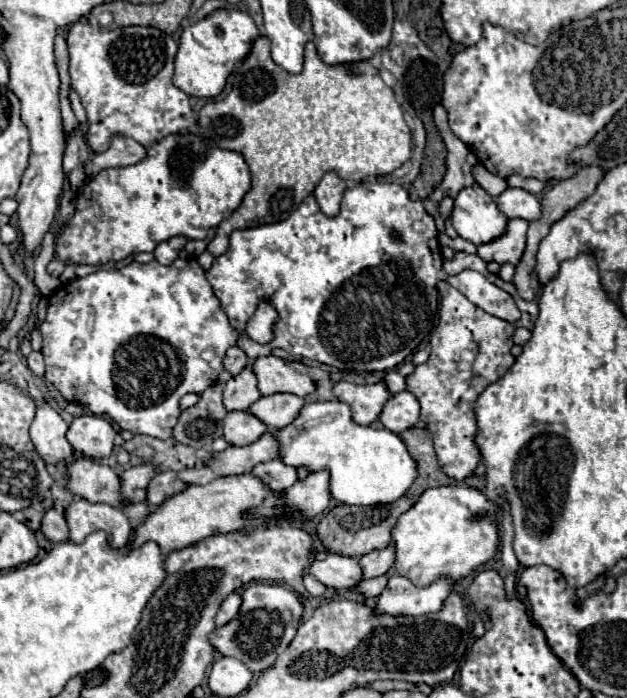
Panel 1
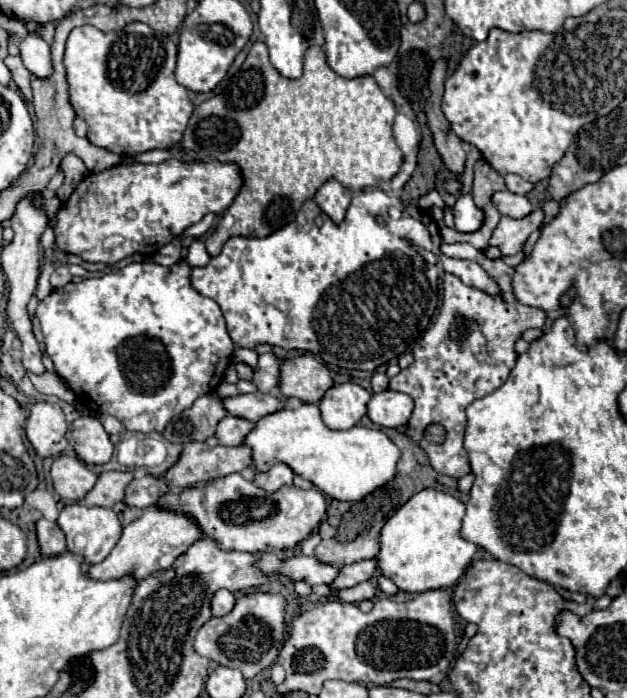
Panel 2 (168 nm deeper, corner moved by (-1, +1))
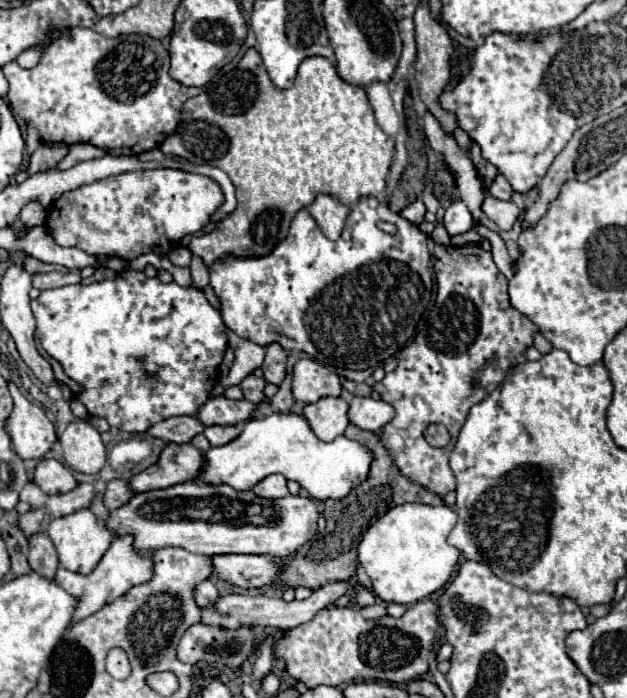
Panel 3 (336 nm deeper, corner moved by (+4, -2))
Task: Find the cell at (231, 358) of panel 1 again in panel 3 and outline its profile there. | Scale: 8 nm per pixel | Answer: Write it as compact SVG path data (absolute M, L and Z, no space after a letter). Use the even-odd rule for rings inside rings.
M247 376L241 384L241 390L245 394L245 400L253 402L253 404L263 404L263 402L269 402L269 398L265 396L263 388L265 388L265 380L263 378L257 378L257 376Z

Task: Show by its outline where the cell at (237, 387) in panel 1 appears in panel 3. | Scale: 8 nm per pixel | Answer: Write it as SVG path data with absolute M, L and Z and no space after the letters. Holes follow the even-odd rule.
M277 342L267 344L267 356L261 366L265 380L273 384L281 384L285 378L285 366L287 366L287 350L283 350L281 344Z

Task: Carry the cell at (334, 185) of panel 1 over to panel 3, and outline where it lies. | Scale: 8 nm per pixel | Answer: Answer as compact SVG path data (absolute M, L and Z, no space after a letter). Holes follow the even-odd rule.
M319 194L307 210L329 240L337 240L341 236L345 218L349 214L349 208L345 204L329 194Z

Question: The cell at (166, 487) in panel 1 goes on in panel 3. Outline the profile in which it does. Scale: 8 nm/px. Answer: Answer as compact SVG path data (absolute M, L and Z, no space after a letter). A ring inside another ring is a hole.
M111 480L111 482L107 482L105 494L103 494L103 504L105 504L105 508L115 510L115 508L123 506L133 494L135 492L131 492L127 488L127 482L125 480Z

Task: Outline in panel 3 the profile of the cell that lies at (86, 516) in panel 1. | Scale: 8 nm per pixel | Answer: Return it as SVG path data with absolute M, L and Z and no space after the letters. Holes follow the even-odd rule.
M81 508L69 516L57 518L49 524L47 536L51 538L51 542L55 544L55 550L59 554L59 562L63 568L77 572L77 574L91 574L93 568L99 564L99 560L103 558L103 554L107 552L113 536L111 532L103 526L103 522L87 508Z

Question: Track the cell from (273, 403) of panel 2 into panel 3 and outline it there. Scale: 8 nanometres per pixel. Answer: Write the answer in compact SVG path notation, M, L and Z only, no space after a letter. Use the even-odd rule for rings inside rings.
M215 396L209 402L205 402L199 410L197 410L197 418L205 424L205 426L215 426L215 424L239 424L245 422L251 412L257 406L247 402L247 400L229 400L225 396Z

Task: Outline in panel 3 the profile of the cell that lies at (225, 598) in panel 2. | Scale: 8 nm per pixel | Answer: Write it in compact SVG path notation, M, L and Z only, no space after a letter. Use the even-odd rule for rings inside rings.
M203 580L203 582L199 582L199 584L195 586L193 594L195 594L195 602L197 602L197 606L209 606L209 602L215 602L215 600L219 598L217 588L215 588L215 584L213 584L211 580Z

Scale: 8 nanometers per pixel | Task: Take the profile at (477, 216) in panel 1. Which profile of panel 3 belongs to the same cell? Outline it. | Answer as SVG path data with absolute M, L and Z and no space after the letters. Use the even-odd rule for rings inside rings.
M455 200L447 210L445 210L445 218L443 218L443 226L449 232L449 236L457 236L457 234L465 234L473 228L473 216L467 210L467 206L461 200Z

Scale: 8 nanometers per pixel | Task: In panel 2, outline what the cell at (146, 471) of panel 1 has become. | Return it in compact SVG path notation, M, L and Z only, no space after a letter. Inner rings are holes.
M106 471L106 473L100 473L98 483L94 485L90 495L86 495L86 499L82 503L84 505L112 507L114 503L124 501L126 487L130 485L132 479L134 479L132 471Z

